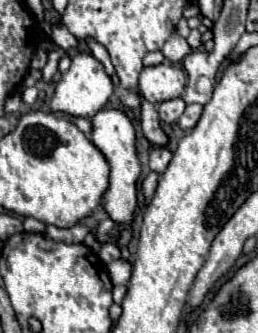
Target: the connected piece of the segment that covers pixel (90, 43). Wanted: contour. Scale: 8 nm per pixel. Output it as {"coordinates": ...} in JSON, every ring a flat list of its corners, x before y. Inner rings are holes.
{"coordinates":[[87,39,87,47,91,49,91,55,105,67,105,71,107,71,107,75,109,77,113,77,113,73,115,73,115,69,113,69,113,65,111,65,111,59,109,59,109,55,107,55,107,49,103,47,103,45,99,45,99,43,95,43,93,39]]}

